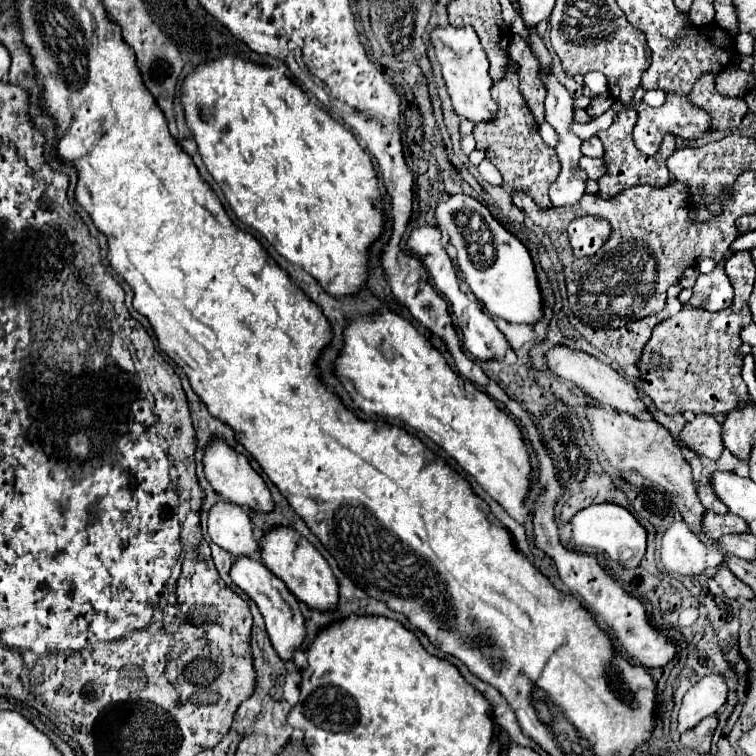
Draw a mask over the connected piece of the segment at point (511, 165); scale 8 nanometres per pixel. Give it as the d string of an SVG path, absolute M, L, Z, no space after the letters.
M510 62L506 78L500 82L494 82L492 98L498 102L498 114L496 114L496 120L492 122L476 124L474 128L476 148L482 148L486 152L486 160L490 160L500 170L500 174L504 176L502 188L506 192L530 194L538 206L552 208L550 198L548 198L548 188L554 182L554 178L558 178L560 162L554 148L546 146L538 134L536 120L532 118L526 106L526 100L520 94L514 62Z

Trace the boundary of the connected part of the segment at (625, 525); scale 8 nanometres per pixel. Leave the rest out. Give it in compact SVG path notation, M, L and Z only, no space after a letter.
M594 504L580 510L572 518L572 540L576 546L590 546L604 550L612 560L624 564L626 568L638 568L646 552L646 530L644 526L622 506L618 504Z

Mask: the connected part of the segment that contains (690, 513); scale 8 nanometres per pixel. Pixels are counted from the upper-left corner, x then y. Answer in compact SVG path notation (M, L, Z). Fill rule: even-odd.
M594 404L588 408L588 420L592 424L592 436L594 436L596 444L604 450L606 458L610 460L610 464L614 468L640 472L644 478L660 484L668 494L672 494L672 502L676 504L676 508L682 514L688 528L698 538L702 538L704 544L716 542L716 540L704 536L700 530L706 508L698 500L698 494L696 494L696 488L692 482L692 474L690 474L690 464L682 458L678 444L674 442L674 438L662 424L658 424L656 420L638 420L638 418L632 418L622 412L612 412L612 410L602 408L600 404Z

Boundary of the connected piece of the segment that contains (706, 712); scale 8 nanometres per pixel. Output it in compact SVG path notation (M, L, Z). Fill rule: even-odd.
M720 674L704 676L684 694L678 714L678 732L682 734L688 728L694 728L694 724L698 724L702 718L716 714L720 706L726 702L726 696L728 684L724 676Z

